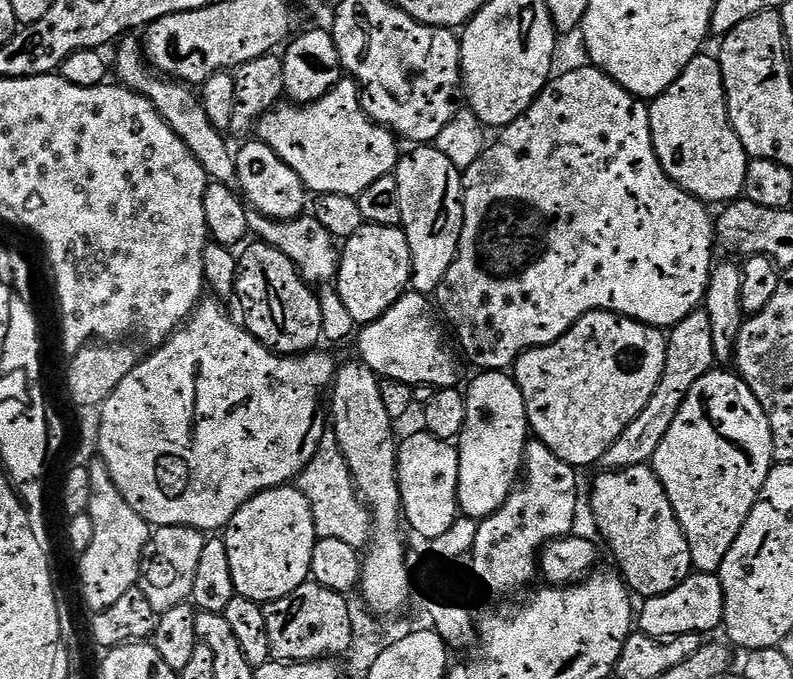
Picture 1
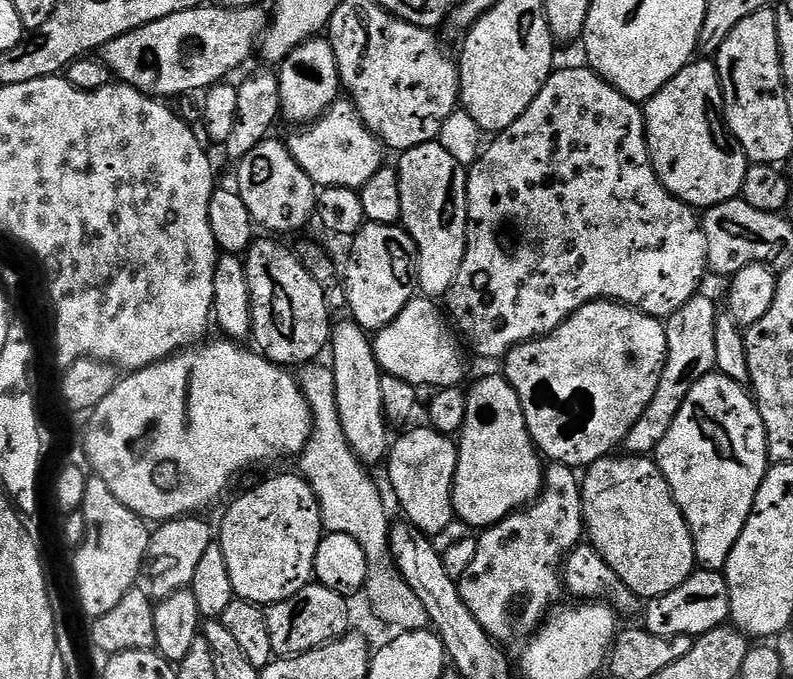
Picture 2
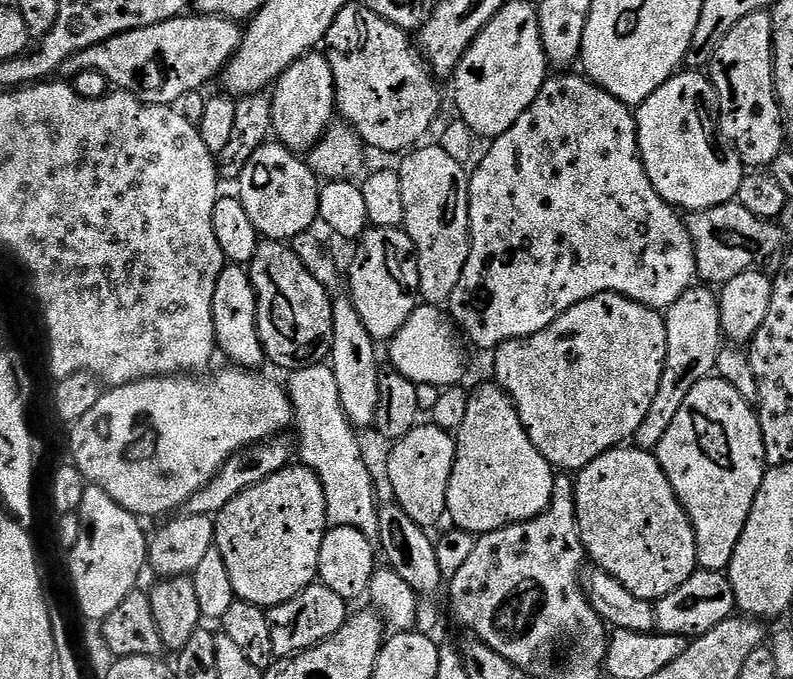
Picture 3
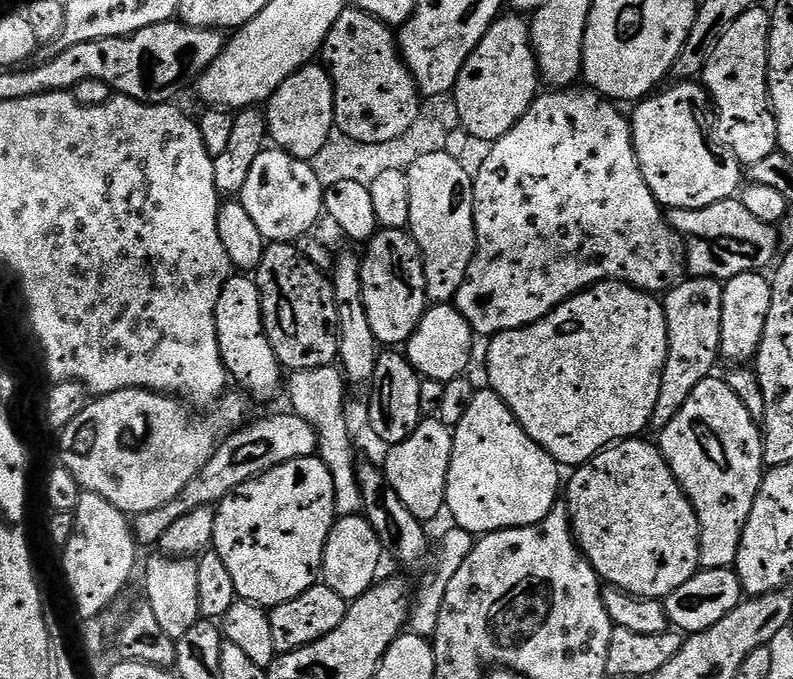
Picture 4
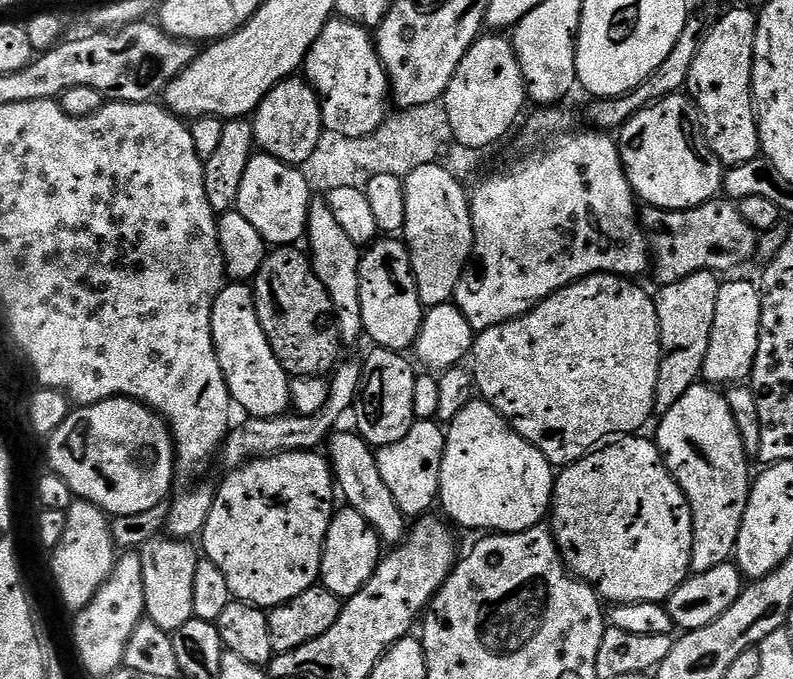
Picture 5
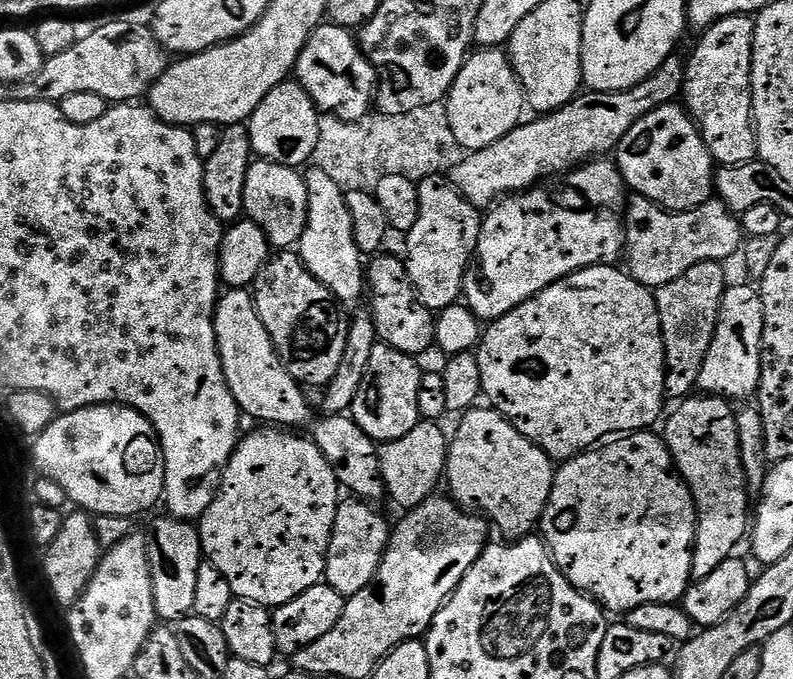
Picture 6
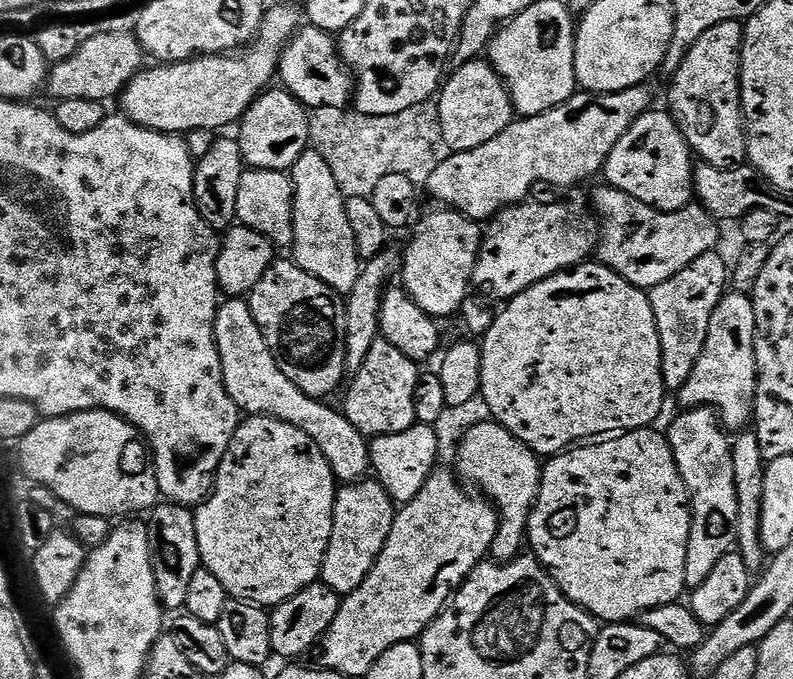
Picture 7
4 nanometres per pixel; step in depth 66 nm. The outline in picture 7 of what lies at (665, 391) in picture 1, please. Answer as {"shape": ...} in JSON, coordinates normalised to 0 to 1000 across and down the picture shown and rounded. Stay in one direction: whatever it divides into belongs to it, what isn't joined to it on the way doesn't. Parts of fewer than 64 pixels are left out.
{"shape":[[[895,370],[885,380],[870,386],[870,392],[850,404],[850,409],[821,426],[825,474],[830,480],[835,515],[835,557],[839,573],[855,574],[870,557],[888,514],[890,492],[895,486],[895,468],[908,440],[916,434],[919,402],[912,380],[902,370]]]}

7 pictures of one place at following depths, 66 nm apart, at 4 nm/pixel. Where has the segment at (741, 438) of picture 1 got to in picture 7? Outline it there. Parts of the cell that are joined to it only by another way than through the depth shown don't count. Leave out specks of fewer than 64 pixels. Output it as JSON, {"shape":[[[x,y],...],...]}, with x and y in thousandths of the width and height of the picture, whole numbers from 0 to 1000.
{"shape":[[[870,601],[859,608],[840,635],[840,647],[847,658],[850,680],[868,719],[873,744],[873,779],[865,810],[863,859],[869,867],[875,867],[895,851],[895,839],[900,839],[900,834],[905,834],[908,823],[918,817],[924,806],[932,736],[926,682],[922,680],[921,642],[903,608],[897,601]]]}

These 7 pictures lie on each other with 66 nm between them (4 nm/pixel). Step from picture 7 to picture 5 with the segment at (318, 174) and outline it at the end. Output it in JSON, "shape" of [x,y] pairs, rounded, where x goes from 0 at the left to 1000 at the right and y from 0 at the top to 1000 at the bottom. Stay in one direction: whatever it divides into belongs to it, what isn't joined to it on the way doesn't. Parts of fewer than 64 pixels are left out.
{"shape":[[[395,293],[393,303],[388,308],[387,359],[393,395],[419,440],[419,449],[424,458],[424,473],[429,477],[429,499],[435,508],[444,507],[459,489],[456,445],[454,443],[456,371],[450,359],[441,356],[441,351],[436,351],[436,345],[431,345],[431,333],[426,333],[426,321],[421,321],[412,293]]]}

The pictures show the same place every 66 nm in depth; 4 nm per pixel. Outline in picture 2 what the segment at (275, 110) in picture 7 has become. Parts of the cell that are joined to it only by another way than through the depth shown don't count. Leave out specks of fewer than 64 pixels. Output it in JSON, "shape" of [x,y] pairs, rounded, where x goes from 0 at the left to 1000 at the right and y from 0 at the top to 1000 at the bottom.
{"shape":[[[395,56],[373,69],[351,96],[353,113],[353,169],[377,186],[392,184],[430,140],[431,125],[421,74],[412,57]]]}

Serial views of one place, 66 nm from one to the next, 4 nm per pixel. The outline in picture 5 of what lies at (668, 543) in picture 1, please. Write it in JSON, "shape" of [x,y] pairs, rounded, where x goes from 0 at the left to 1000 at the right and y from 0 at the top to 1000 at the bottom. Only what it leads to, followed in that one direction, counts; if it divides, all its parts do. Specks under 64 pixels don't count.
{"shape":[[[792,639],[781,651],[767,651],[743,664],[741,670],[735,672],[729,680],[715,685],[707,694],[711,697],[705,697],[701,701],[701,717],[696,722],[694,776],[696,791],[701,794],[701,804],[706,809],[716,841],[728,854],[735,854],[736,859],[747,862],[758,885],[767,888],[768,884],[768,891],[772,892],[779,890],[830,890],[841,885],[842,878],[850,875],[850,869],[855,869],[858,859],[868,853],[873,834],[873,753],[868,744],[868,735],[863,732],[863,723],[852,714],[852,705],[842,697],[832,661],[821,647],[811,648],[810,644],[811,641],[807,639]]]}

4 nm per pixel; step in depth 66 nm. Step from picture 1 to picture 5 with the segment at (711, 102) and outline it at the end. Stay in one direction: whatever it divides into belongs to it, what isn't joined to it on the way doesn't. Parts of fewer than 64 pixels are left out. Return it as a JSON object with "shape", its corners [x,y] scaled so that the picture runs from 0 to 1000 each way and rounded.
{"shape":[[[866,138],[841,141],[839,147],[831,147],[828,153],[820,153],[810,163],[802,165],[781,190],[779,211],[789,262],[798,284],[816,305],[832,306],[837,312],[864,312],[893,300],[909,287],[916,247],[893,214],[884,183],[883,161],[878,158],[871,141]]]}

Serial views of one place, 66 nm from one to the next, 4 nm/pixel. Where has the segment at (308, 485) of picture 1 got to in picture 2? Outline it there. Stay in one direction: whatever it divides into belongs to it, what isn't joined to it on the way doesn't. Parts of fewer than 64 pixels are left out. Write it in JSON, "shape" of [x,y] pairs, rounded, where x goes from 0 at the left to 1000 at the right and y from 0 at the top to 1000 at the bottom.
{"shape":[[[409,533],[385,536],[372,555],[393,611],[393,638],[376,673],[376,695],[391,722],[396,722],[409,784],[440,788],[456,804],[465,832],[472,834],[472,860],[474,854],[474,866],[465,865],[462,879],[470,904],[482,918],[499,925],[494,928],[501,932],[536,929],[541,923],[537,892],[532,892],[532,887],[527,887],[527,875],[509,860],[489,810],[492,764],[484,750],[484,736],[473,710],[464,703],[465,691],[449,673],[441,651],[436,651],[431,616],[426,616],[426,586],[417,541]]]}

